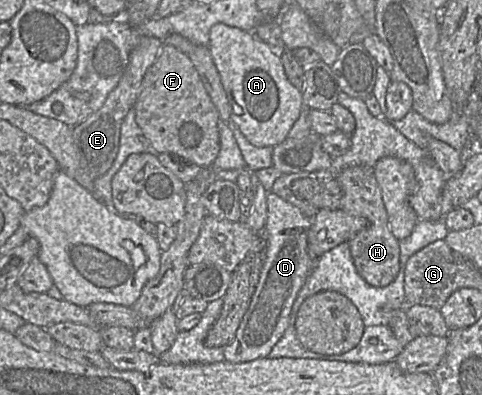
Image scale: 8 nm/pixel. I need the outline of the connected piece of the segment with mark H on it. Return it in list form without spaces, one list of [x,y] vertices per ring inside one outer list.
[[[352,166],[343,169],[335,178],[342,189],[339,209],[368,221],[365,229],[348,241],[354,265],[361,277],[370,285],[385,287],[392,283],[400,270],[399,240],[392,234],[382,193],[374,175],[374,168]]]

